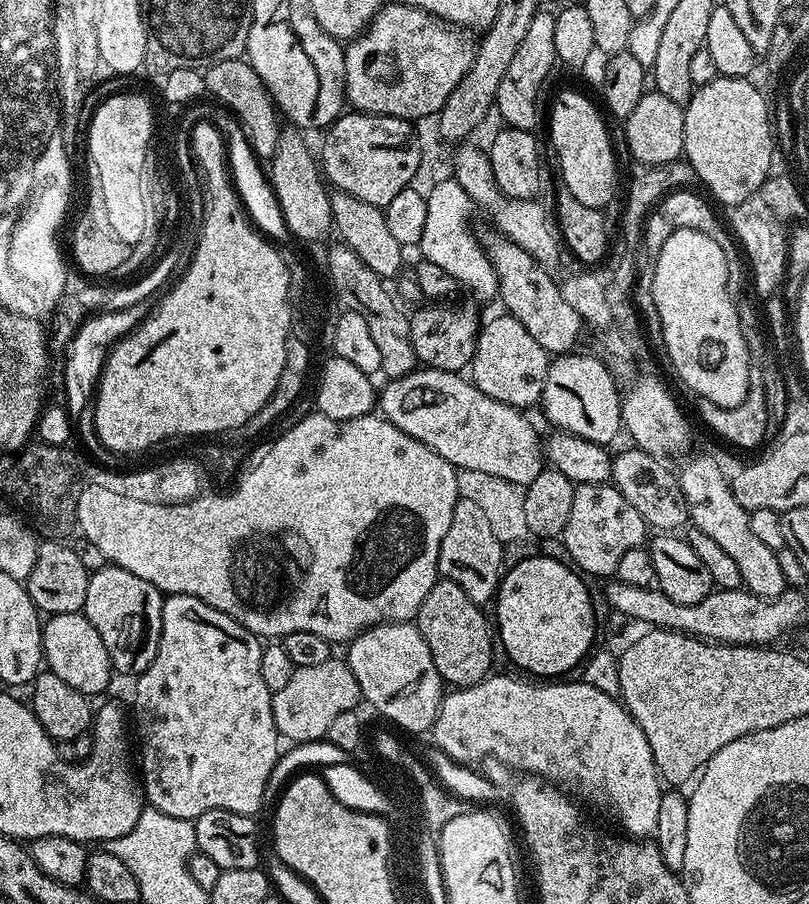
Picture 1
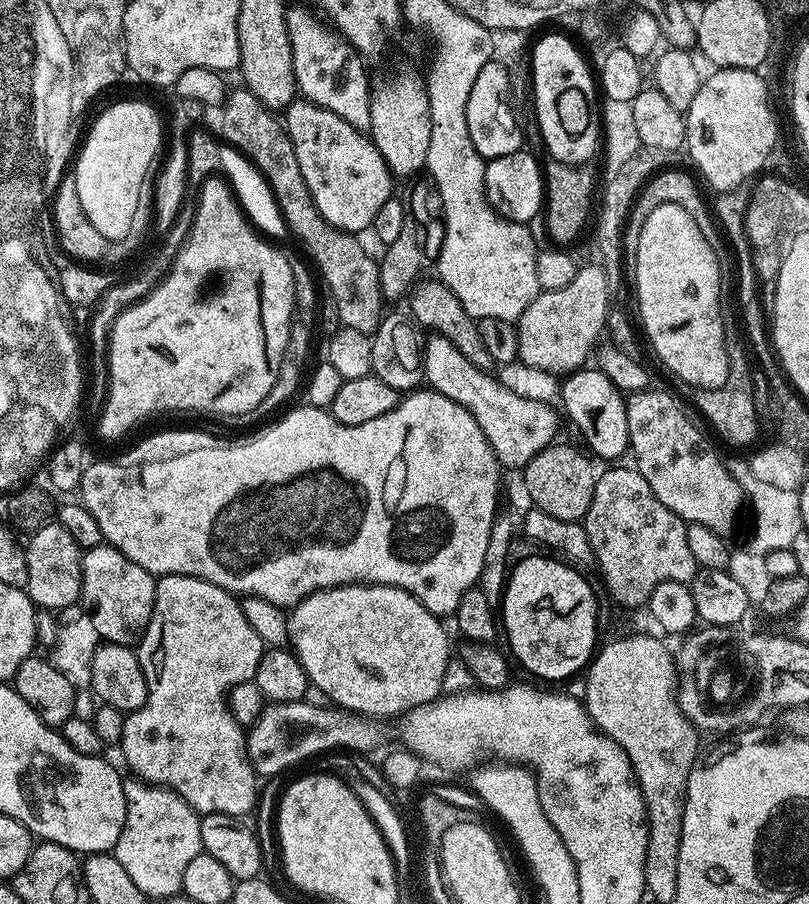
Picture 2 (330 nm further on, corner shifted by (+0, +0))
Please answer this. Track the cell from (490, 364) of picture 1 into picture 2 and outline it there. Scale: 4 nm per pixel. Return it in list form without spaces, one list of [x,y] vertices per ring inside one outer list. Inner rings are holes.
[[[593,262],[585,266],[577,267],[574,274],[574,282],[570,286],[562,286],[562,290],[541,291],[534,302],[521,314],[516,324],[518,334],[519,363],[528,368],[537,368],[540,372],[564,372],[571,374],[589,363],[588,355],[596,344],[596,339],[606,332],[608,323],[608,287],[610,281],[599,263]]]

